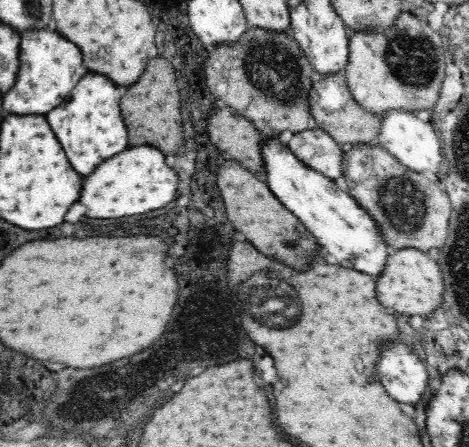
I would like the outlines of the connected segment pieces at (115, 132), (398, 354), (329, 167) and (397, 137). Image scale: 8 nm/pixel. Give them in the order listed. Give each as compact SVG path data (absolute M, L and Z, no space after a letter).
M86 74L78 84L76 84L76 90L72 90L70 98L64 100L60 106L56 106L56 110L50 110L46 114L52 130L56 132L56 138L62 142L68 158L70 158L70 164L74 166L76 172L80 174L90 174L100 162L104 162L106 158L122 152L124 148L128 148L128 132L126 132L126 124L122 120L122 114L120 114L120 98L122 98L122 92L120 88L104 74Z
M405 338L386 342L378 364L378 378L392 398L416 407L424 400L430 377L425 361L412 353L412 348Z
M312 128L296 133L288 148L306 166L333 181L344 176L343 147L326 131Z
M391 111L380 118L381 132L376 142L386 148L393 157L406 166L406 169L428 176L435 181L441 181L444 158L442 158L440 138L432 127L434 120L431 112Z

